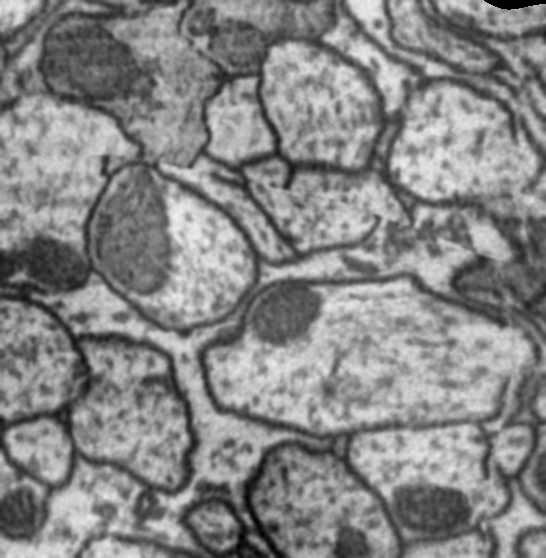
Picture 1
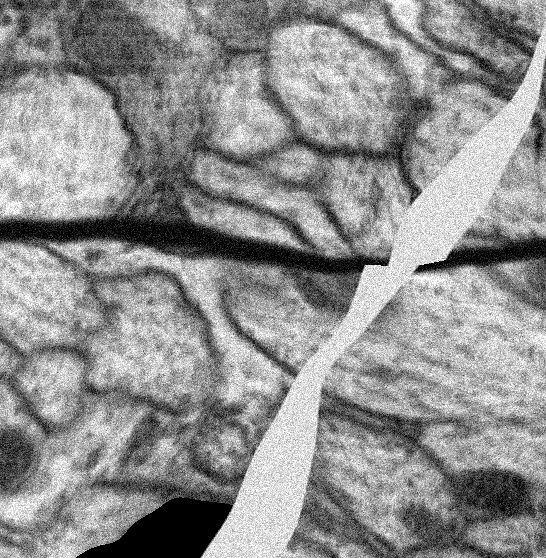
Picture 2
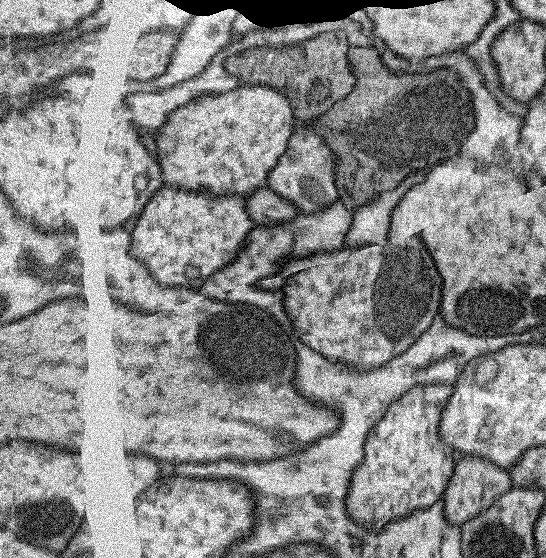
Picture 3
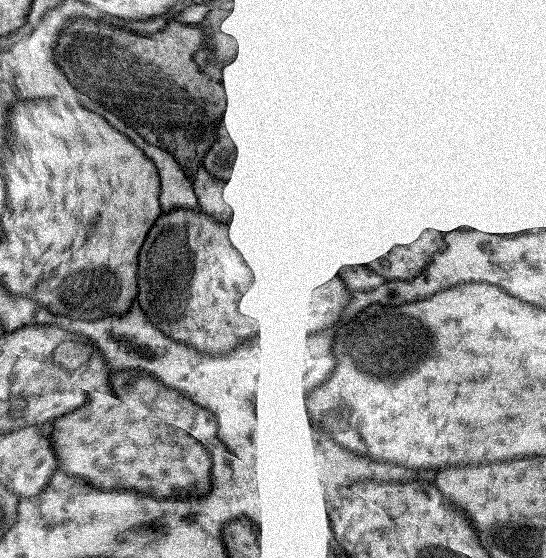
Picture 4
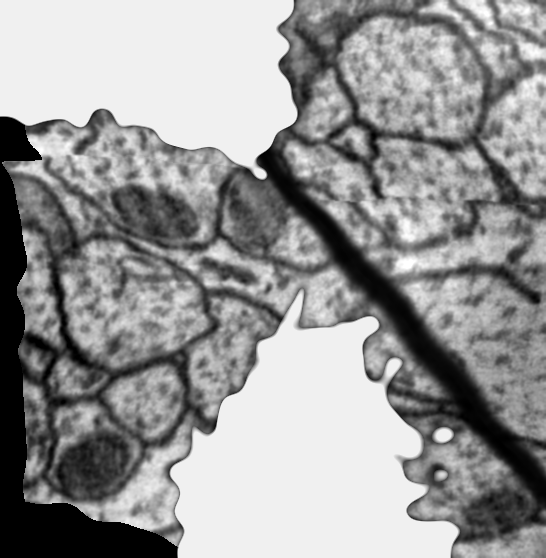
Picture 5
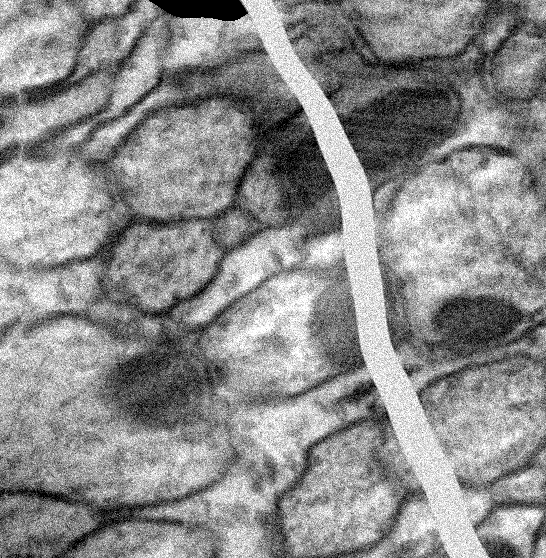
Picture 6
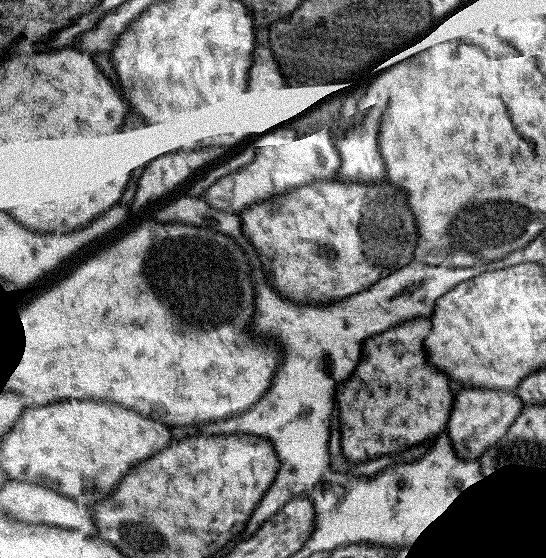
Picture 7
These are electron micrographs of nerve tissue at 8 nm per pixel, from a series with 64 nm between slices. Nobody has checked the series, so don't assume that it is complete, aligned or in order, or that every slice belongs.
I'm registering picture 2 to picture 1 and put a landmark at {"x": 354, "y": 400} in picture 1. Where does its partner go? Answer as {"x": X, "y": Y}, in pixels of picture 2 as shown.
{"x": 425, "y": 392}

